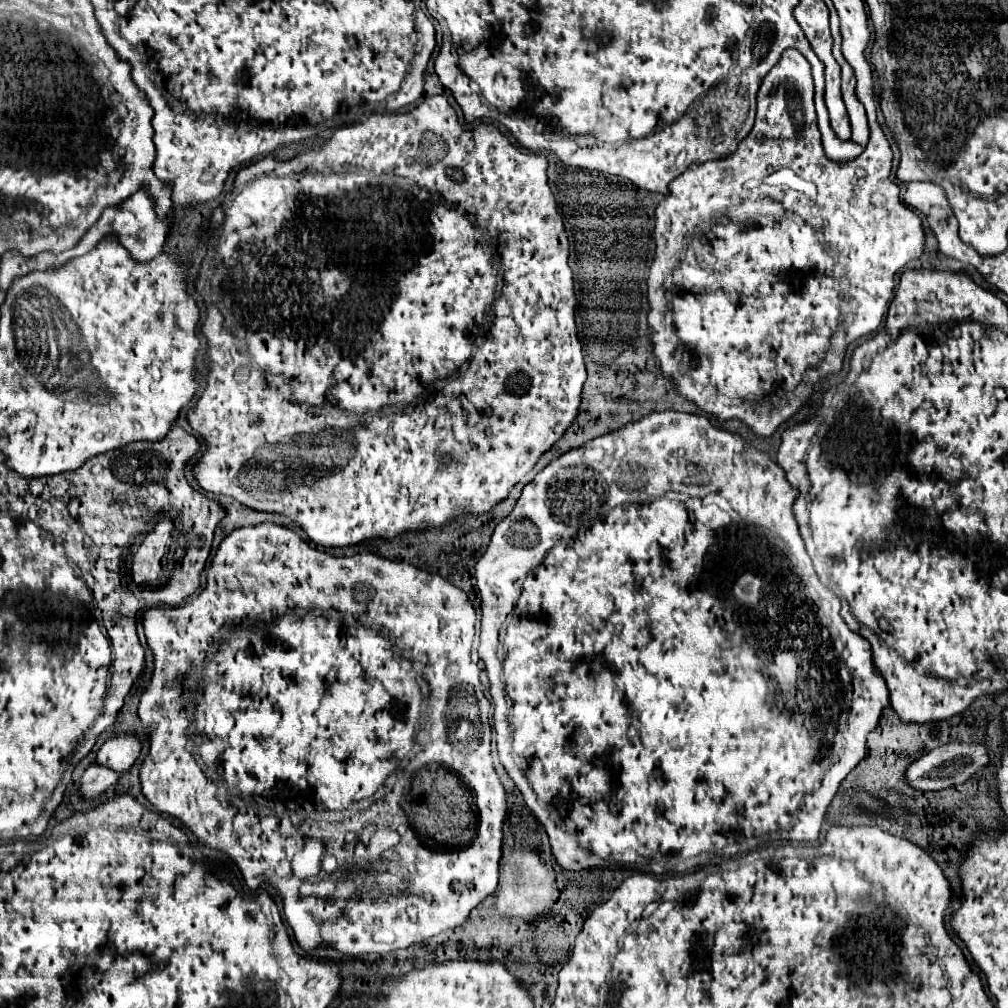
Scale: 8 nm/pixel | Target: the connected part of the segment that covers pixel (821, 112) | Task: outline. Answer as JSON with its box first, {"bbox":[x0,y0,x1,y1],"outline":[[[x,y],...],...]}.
{"bbox":[815,89,863,163],"outline":[[[815,89],[815,107],[817,107],[817,125],[819,125],[819,131],[821,131],[825,155],[831,161],[837,161],[837,163],[847,163],[847,161],[855,159],[857,155],[861,155],[863,153],[861,145],[857,145],[853,141],[841,141],[833,133],[833,129],[829,125],[829,115],[827,115],[827,109],[825,109],[825,103],[823,103],[821,89]]]}

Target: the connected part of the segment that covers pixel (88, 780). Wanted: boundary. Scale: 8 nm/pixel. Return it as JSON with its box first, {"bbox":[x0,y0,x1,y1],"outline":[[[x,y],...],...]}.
{"bbox":[81,765,121,797],"outline":[[[89,765],[81,779],[81,793],[83,797],[99,797],[107,787],[117,783],[121,775],[105,769],[105,765]]]}

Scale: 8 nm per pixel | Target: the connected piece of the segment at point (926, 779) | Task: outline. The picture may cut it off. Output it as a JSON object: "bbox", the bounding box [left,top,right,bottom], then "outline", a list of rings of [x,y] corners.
{"bbox":[907,743,989,791],"outline":[[[949,743],[929,751],[927,755],[911,763],[911,767],[907,769],[907,781],[911,787],[919,791],[939,791],[951,785],[965,783],[987,765],[989,765],[989,749],[985,743]]]}

